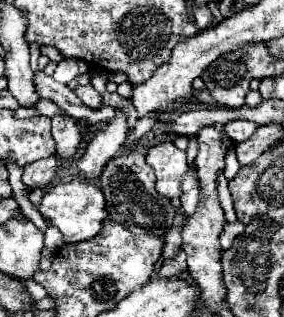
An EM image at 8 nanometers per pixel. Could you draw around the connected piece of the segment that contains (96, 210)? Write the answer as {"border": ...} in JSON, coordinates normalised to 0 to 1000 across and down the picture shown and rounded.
{"border":[[[257,568],[236,580],[201,580],[158,606],[158,618],[137,637],[137,669],[158,694],[173,694],[187,713],[201,713],[222,738],[222,757],[236,770],[264,770],[285,757],[327,751],[356,726],[356,694],[377,681],[370,669],[370,625],[356,599],[313,574]]]}

